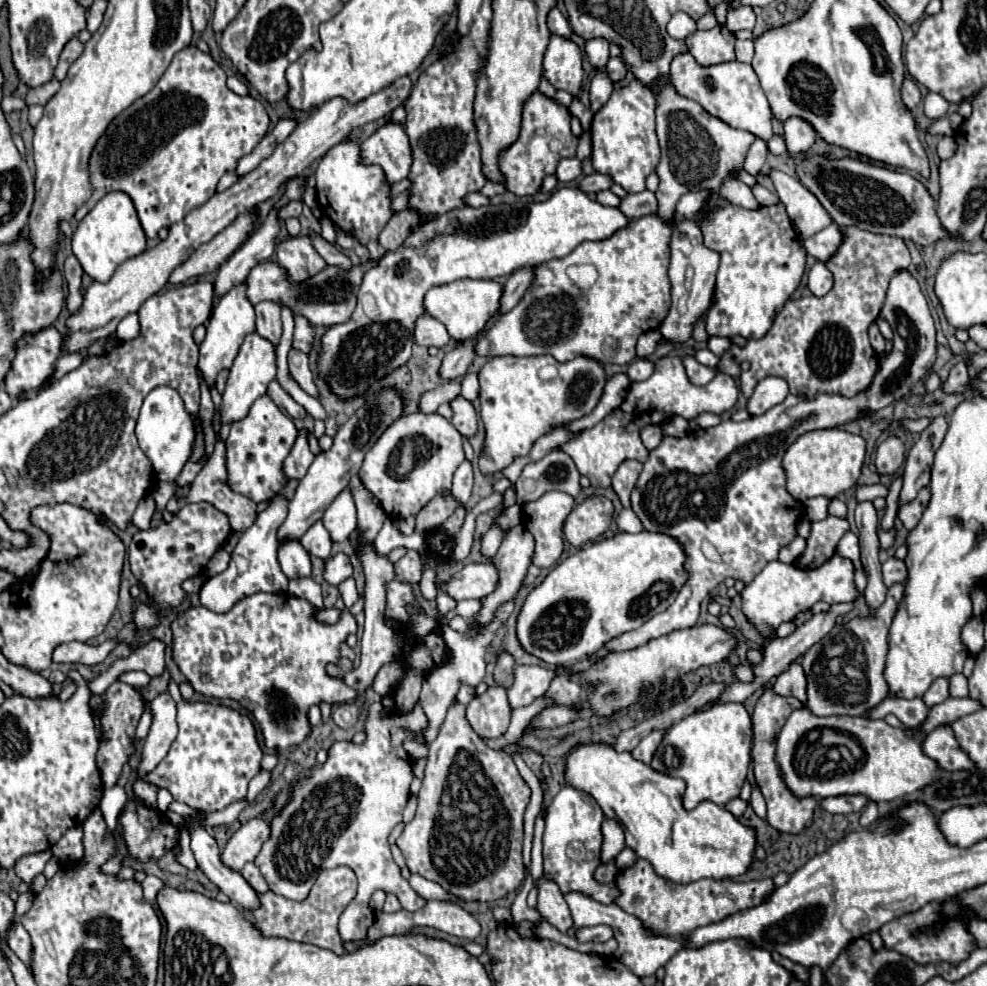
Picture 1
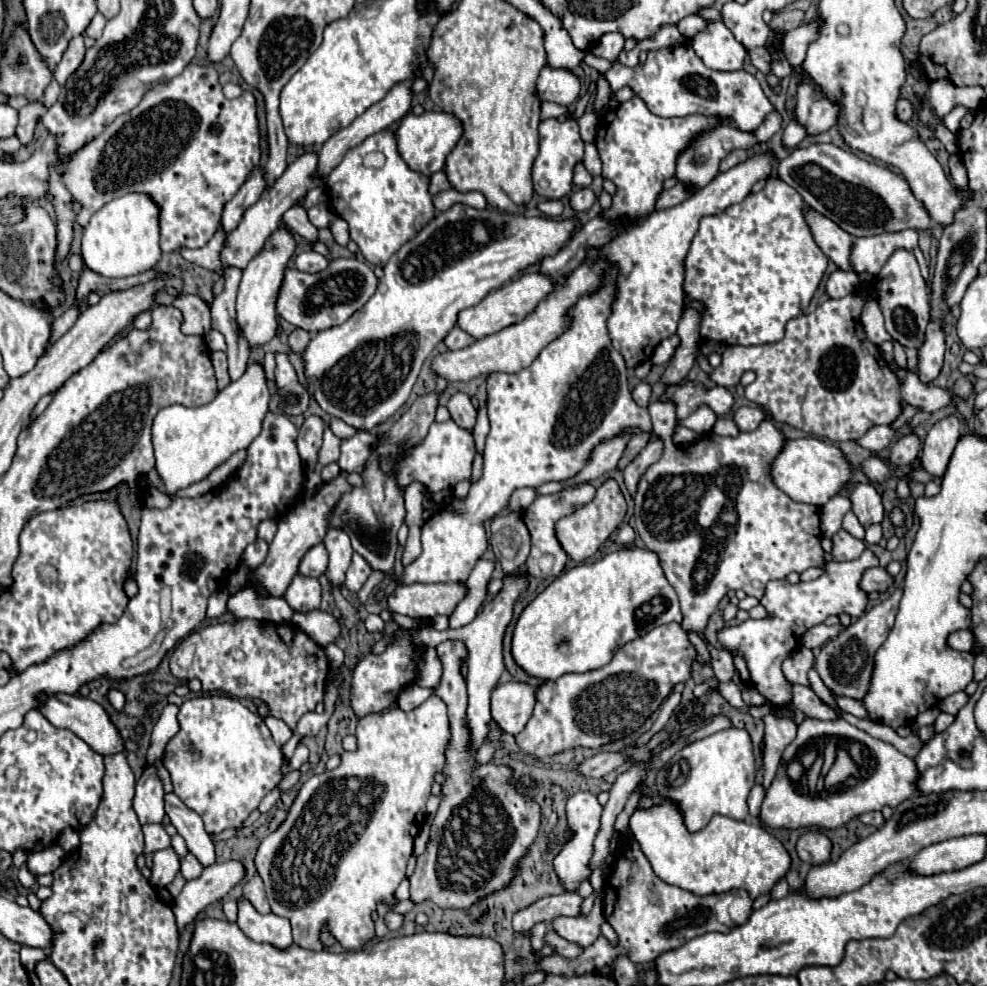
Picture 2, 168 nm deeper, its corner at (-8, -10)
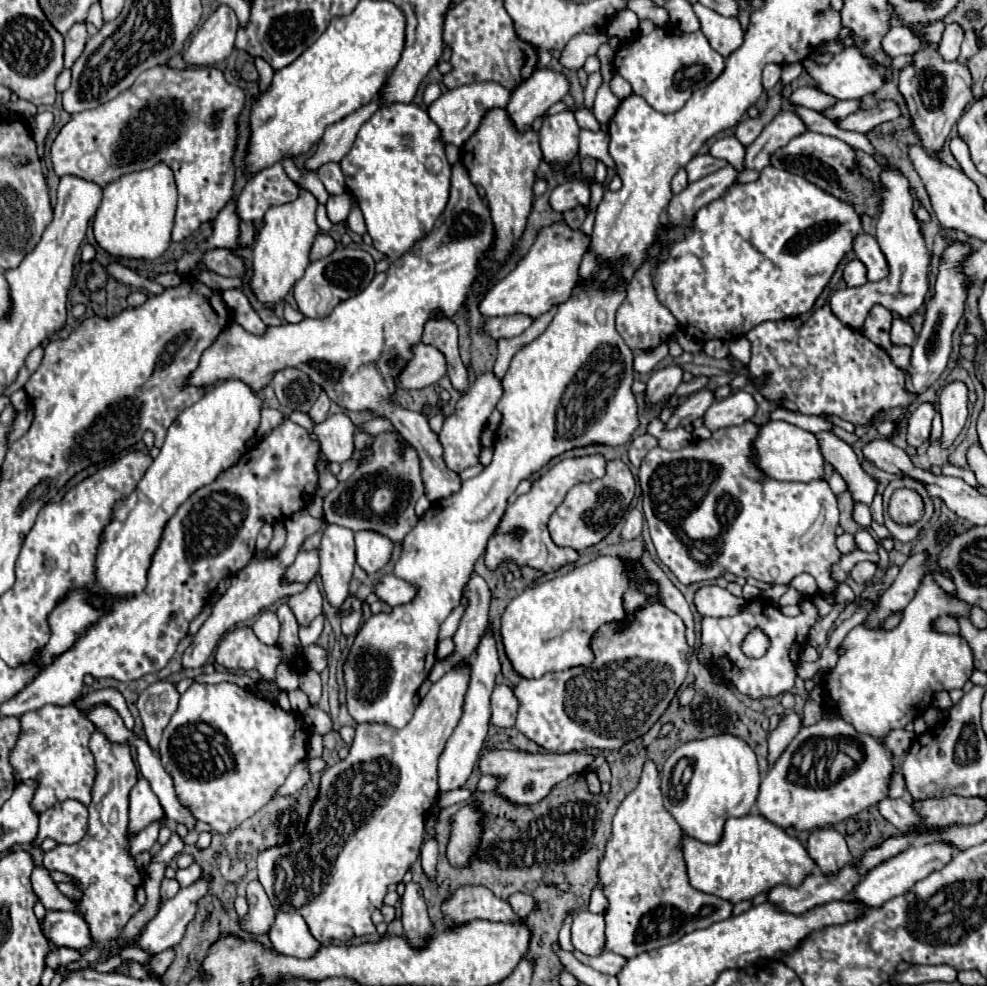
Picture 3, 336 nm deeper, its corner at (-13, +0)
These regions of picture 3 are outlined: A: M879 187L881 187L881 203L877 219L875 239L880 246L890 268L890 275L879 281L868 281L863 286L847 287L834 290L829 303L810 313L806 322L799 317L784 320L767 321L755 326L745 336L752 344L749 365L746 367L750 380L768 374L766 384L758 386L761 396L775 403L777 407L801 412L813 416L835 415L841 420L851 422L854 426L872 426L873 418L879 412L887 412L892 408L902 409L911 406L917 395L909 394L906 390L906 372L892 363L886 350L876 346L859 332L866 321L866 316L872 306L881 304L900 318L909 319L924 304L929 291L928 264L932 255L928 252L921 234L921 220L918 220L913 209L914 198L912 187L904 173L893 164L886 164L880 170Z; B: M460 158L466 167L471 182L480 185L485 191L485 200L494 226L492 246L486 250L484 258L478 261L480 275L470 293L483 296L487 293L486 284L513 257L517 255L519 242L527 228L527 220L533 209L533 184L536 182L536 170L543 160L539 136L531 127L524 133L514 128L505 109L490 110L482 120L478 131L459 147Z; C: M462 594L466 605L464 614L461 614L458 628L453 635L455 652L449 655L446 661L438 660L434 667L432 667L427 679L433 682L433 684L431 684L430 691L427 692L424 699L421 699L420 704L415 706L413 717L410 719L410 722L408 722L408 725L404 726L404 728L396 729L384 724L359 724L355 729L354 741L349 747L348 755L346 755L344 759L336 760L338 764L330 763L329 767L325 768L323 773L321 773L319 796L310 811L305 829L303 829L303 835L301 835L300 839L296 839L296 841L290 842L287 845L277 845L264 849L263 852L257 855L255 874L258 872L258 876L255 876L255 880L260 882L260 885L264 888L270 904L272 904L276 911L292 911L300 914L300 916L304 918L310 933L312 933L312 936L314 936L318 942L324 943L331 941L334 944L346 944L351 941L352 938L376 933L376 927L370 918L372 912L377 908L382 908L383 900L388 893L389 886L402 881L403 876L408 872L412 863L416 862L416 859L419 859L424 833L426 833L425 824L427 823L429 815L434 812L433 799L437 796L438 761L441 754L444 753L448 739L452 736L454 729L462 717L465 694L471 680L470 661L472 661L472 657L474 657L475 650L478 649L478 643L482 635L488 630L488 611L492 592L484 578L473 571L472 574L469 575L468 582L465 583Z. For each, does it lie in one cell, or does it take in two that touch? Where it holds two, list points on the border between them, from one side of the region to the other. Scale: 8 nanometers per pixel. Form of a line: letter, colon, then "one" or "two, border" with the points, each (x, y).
A: two, border (829, 303), (831, 311), (843, 323), (858, 331)
B: one
C: two, border (469, 662), (457, 662), (433, 682)

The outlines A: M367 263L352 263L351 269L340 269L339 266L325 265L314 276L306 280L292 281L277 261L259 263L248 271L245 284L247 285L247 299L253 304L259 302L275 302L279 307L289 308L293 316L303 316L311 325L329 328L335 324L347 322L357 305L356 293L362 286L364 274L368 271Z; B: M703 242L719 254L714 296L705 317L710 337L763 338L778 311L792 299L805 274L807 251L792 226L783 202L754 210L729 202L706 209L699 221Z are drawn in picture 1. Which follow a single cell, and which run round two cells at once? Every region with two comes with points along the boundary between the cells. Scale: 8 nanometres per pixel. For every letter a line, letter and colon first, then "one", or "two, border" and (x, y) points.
A: one
B: one

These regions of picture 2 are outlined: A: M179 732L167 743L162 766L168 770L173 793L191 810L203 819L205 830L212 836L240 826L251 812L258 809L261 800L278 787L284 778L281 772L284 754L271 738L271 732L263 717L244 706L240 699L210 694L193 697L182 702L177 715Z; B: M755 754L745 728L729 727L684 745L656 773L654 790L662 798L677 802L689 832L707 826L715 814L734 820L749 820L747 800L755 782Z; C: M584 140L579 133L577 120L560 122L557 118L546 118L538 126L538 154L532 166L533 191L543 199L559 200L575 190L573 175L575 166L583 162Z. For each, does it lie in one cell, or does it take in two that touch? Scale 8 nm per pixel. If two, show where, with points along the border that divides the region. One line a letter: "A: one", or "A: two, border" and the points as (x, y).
A: one
B: one
C: one

